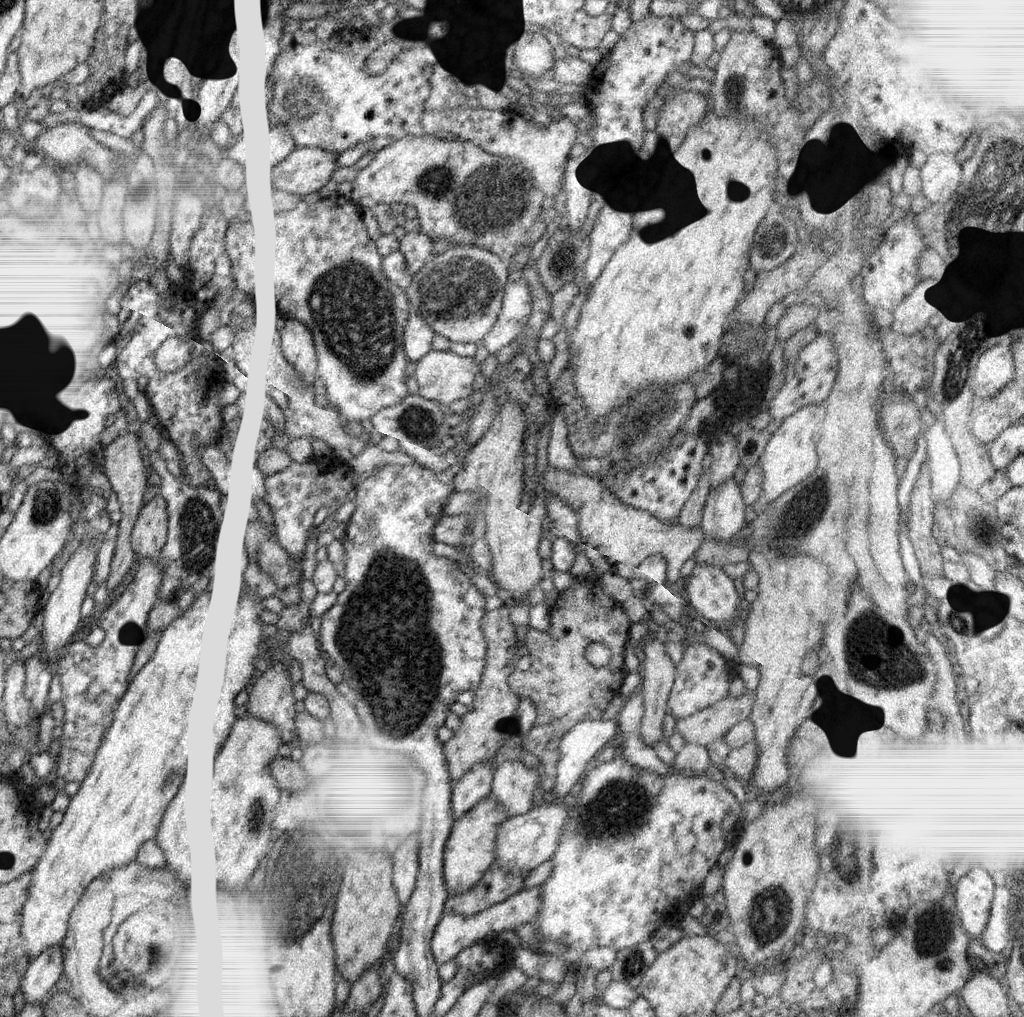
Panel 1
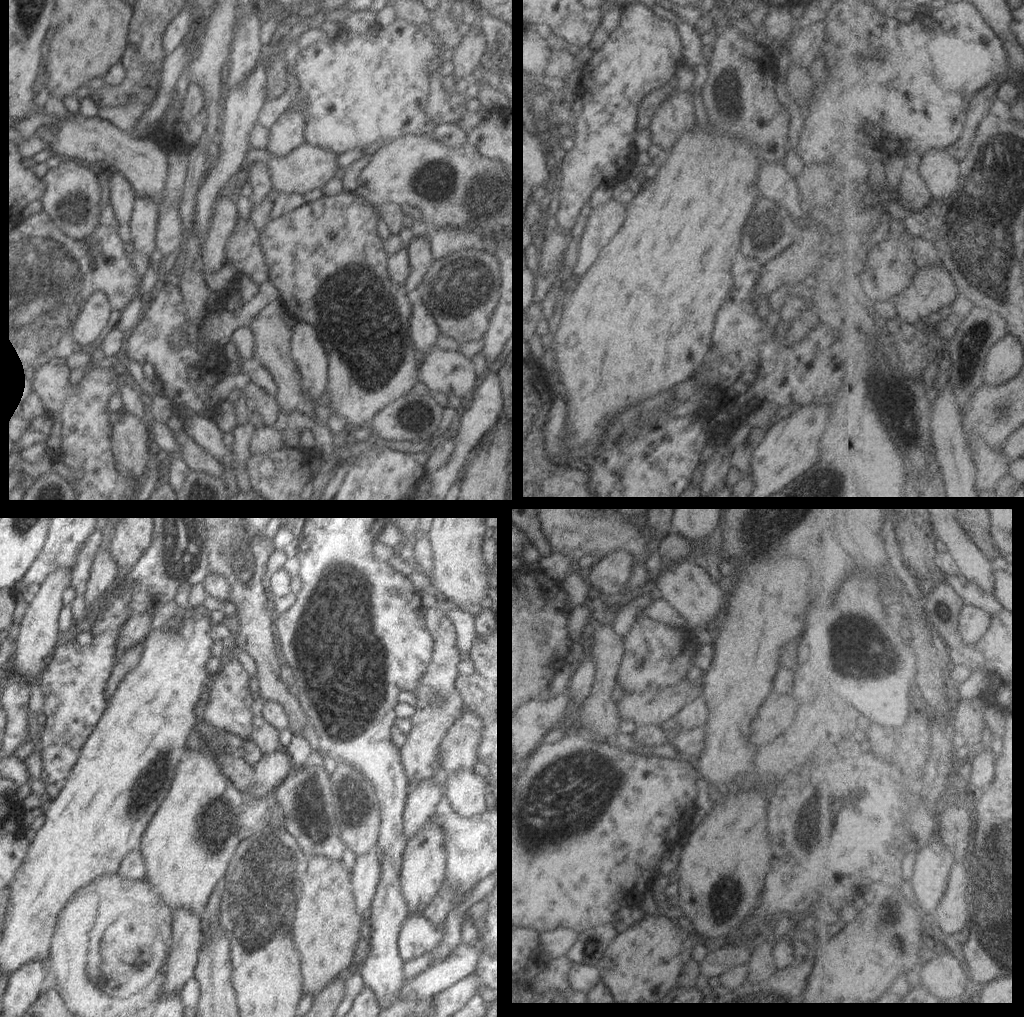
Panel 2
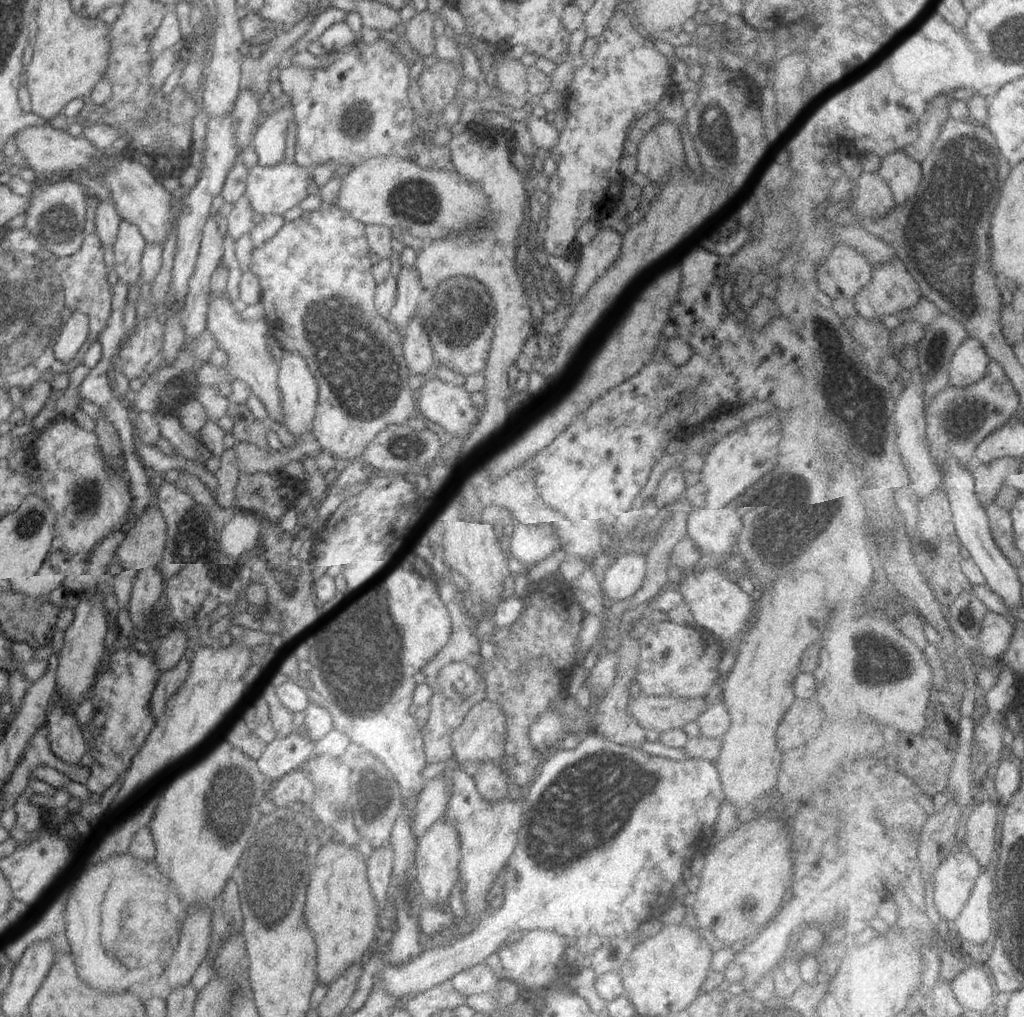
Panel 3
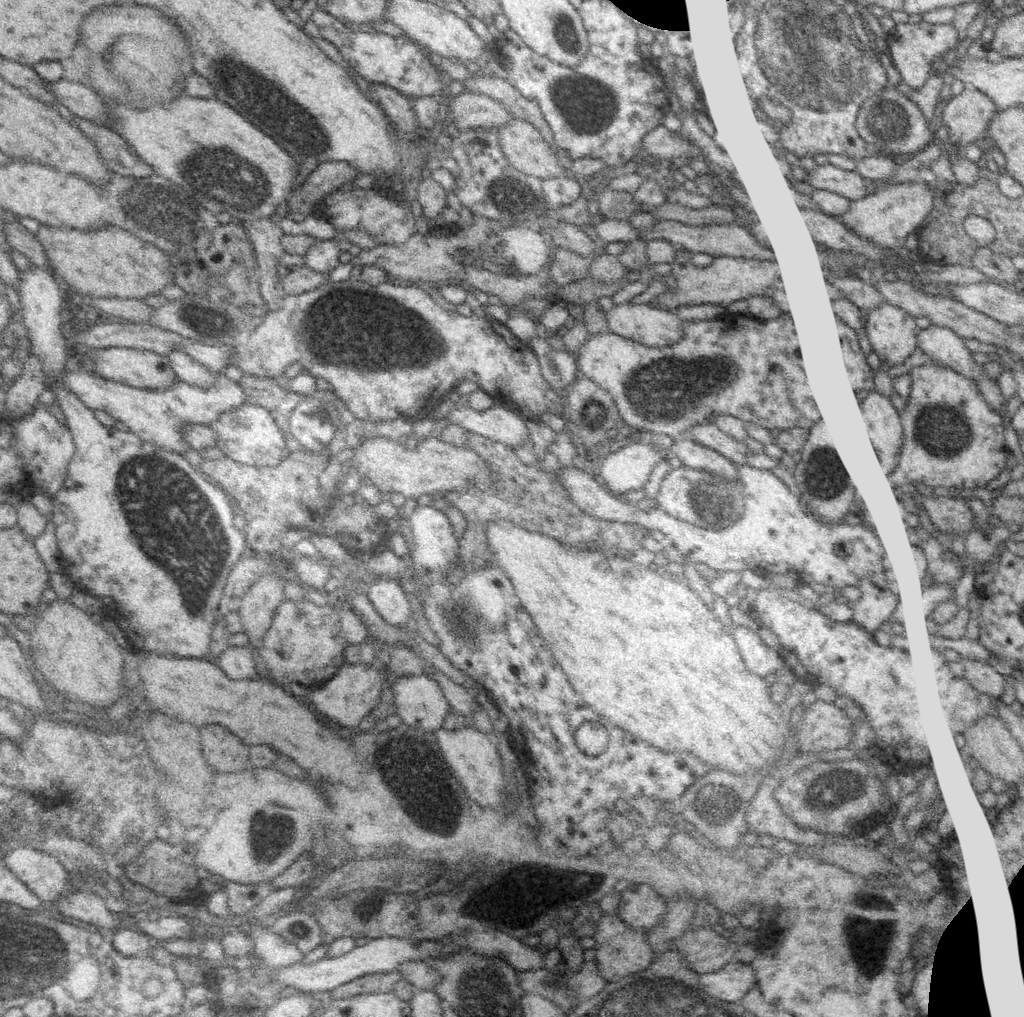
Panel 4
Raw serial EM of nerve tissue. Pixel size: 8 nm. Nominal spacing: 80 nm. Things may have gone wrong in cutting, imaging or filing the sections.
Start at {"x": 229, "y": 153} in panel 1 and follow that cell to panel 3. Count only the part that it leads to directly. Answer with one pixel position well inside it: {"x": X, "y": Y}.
{"x": 270, "y": 141}

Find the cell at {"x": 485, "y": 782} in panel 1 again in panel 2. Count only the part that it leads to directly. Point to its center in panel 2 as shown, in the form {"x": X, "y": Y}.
{"x": 421, "y": 806}

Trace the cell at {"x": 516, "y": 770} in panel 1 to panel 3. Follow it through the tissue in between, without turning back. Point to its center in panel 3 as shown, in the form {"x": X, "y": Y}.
{"x": 493, "y": 786}

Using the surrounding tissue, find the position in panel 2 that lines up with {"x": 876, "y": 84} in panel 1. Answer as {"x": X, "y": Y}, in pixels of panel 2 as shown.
{"x": 872, "y": 77}

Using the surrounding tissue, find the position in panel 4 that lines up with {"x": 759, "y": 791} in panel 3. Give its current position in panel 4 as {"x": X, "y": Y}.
{"x": 165, "y": 697}

